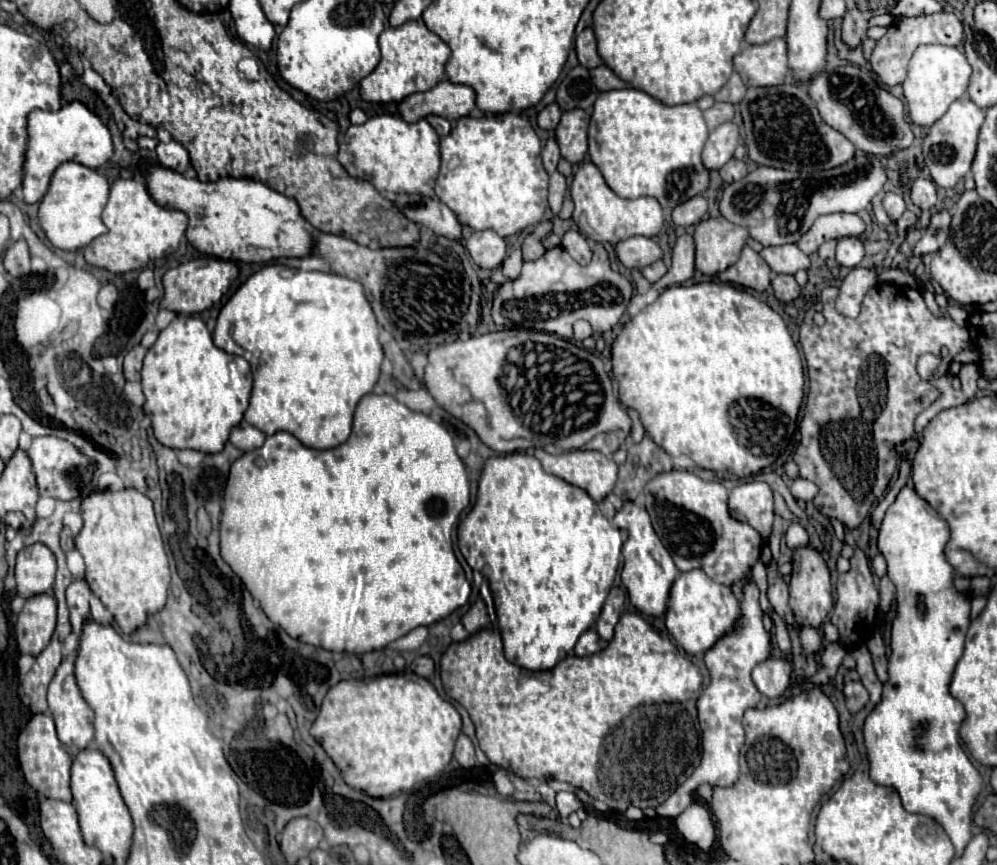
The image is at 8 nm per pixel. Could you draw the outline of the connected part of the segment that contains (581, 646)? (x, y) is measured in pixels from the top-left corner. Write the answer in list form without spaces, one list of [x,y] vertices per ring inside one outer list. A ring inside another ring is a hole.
[[[590,629],[590,631],[586,631],[586,633],[578,639],[578,643],[576,643],[576,647],[574,647],[574,655],[578,655],[578,657],[588,657],[588,655],[598,653],[600,649],[602,649],[602,643],[600,643],[600,639],[598,639],[598,633],[596,633],[594,629]]]

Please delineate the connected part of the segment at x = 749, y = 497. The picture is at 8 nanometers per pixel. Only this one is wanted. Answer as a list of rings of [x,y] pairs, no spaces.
[[[750,481],[736,485],[728,497],[728,509],[734,519],[752,525],[766,543],[774,523],[772,491],[766,483]]]

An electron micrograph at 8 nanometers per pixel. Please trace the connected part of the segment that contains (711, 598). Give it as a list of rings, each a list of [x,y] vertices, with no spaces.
[[[702,569],[680,573],[680,577],[672,583],[666,607],[666,629],[670,631],[674,641],[690,655],[708,651],[740,615],[738,599],[734,597],[732,589],[716,583]]]

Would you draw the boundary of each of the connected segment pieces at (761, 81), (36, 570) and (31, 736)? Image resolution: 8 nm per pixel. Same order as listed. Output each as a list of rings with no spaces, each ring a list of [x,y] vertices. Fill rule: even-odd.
[[[772,39],[764,45],[744,45],[734,57],[734,69],[748,87],[782,85],[788,69],[788,51],[784,39]]]
[[[40,543],[30,545],[18,553],[16,559],[16,591],[20,597],[30,599],[34,595],[48,593],[54,585],[54,555]]]
[[[38,713],[34,715],[26,727],[18,735],[18,761],[22,767],[22,773],[32,789],[38,793],[52,797],[52,799],[62,799],[62,801],[72,801],[70,793],[70,767],[72,767],[72,757],[66,751],[66,747],[58,741],[56,729],[54,729],[54,719],[50,715]]]

